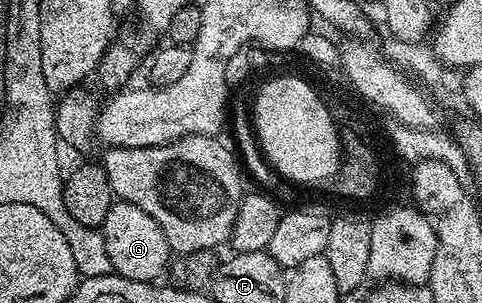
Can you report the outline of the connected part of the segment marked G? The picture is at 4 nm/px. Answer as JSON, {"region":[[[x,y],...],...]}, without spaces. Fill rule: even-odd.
{"region":[[[124,201],[112,202],[101,232],[114,267],[114,274],[123,275],[133,281],[149,283],[158,280],[158,275],[168,270],[167,238],[161,225],[157,225],[157,221],[153,221],[153,217],[145,213],[145,209],[139,209],[137,205]]]}

